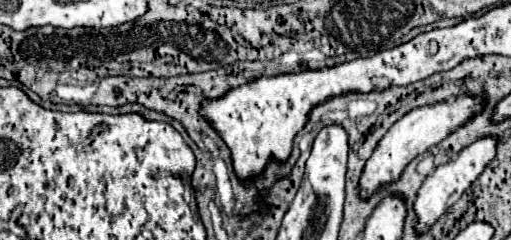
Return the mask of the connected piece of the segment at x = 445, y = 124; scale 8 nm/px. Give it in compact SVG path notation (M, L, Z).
M463 95L463 97L451 99L447 103L425 105L425 107L419 107L419 109L409 111L403 119L399 119L397 123L391 125L391 129L377 143L373 155L367 159L365 169L363 169L361 177L359 177L359 195L361 195L361 199L369 199L383 185L395 183L401 177L403 169L417 155L423 155L429 147L437 145L441 139L445 139L445 135L449 135L449 131L455 131L461 123L465 123L467 119L471 119L481 109L483 109L481 99L469 99L469 95Z

